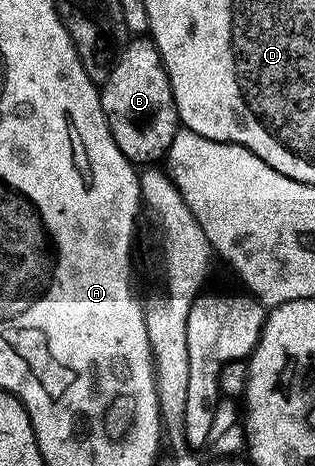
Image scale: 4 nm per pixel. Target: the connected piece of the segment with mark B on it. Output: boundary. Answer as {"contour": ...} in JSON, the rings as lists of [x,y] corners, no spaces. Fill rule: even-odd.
{"contour":[[[134,37],[123,46],[106,82],[101,84],[100,94],[108,129],[120,153],[135,165],[154,165],[165,160],[180,124],[172,85],[153,39]]]}

